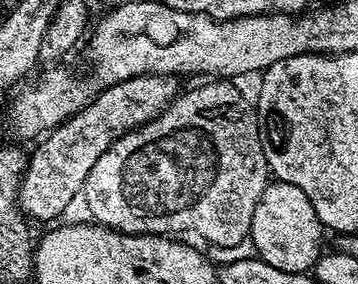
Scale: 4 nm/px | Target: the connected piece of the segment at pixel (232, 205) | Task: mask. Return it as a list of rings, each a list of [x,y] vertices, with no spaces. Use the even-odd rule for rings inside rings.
[[[213,79],[209,85],[201,85],[198,89],[189,89],[182,92],[169,106],[153,121],[140,125],[125,133],[114,143],[91,167],[85,180],[83,201],[89,208],[94,222],[107,229],[117,229],[120,233],[151,233],[154,235],[185,235],[194,233],[202,237],[209,245],[231,247],[231,243],[239,243],[239,239],[250,236],[249,228],[252,225],[252,215],[255,205],[263,195],[265,186],[271,181],[269,164],[263,151],[261,129],[257,125],[256,108],[236,89],[236,84],[225,79]],[[193,123],[205,127],[219,139],[219,153],[221,161],[125,161],[135,147],[167,133],[173,125]]]

